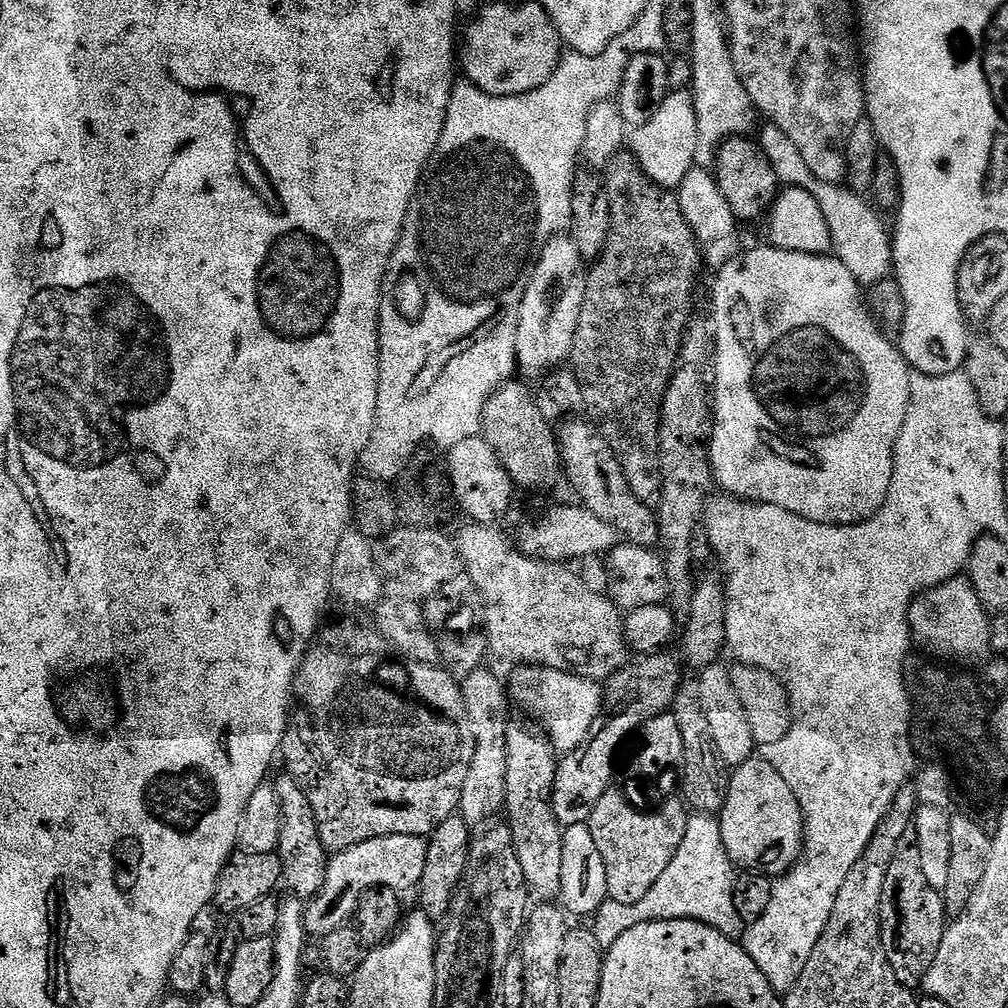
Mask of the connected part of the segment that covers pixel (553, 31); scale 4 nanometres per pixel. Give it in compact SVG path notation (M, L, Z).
M539 2L532 4L488 4L480 12L480 17L468 28L468 37L463 37L462 47L458 52L458 60L467 83L481 88L491 96L521 96L527 92L538 90L552 77L560 64L562 41L560 32L554 26L550 14Z

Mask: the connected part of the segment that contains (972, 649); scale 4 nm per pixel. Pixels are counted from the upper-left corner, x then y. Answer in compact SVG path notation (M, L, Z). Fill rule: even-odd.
M964 574L951 576L946 582L933 588L927 588L908 607L908 628L912 631L912 643L919 642L924 644L925 648L932 649L932 652L955 657L955 660L979 661L983 665L988 664L994 656L992 651L993 625L988 624L988 621L990 621L990 615L983 608L982 602L978 600L978 594L975 593L969 577Z

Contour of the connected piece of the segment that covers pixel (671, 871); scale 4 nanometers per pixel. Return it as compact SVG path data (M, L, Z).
M704 812L689 815L682 846L678 846L662 878L658 878L658 882L654 882L644 895L644 901L638 906L639 919L697 920L718 930L723 936L739 941L744 935L746 923L734 908L732 871L734 865L722 842L719 819Z

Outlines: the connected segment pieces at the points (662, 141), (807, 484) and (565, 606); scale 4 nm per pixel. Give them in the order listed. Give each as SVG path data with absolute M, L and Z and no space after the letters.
M669 91L662 106L658 106L658 110L650 114L650 122L638 126L631 133L630 151L655 187L665 190L678 189L683 179L693 170L700 151L698 114L694 110L691 91Z
M771 246L763 247L752 248L749 252L726 261L716 276L716 285L711 285L710 288L710 315L715 325L714 355L719 361L715 372L720 376L720 381L714 384L714 423L711 425L710 443L707 445L712 479L728 491L725 493L729 497L782 506L782 510L790 510L790 514L798 514L810 522L861 524L888 502L894 470L892 451L896 449L902 422L906 422L910 402L912 378L908 362L899 347L880 333L880 327L872 321L872 314L868 311L862 287L835 255L811 256Z
M509 535L504 540L504 552L494 552L494 554L480 554L484 556L484 562L470 562L472 566L472 575L476 577L476 582L484 590L488 596L489 619L491 621L492 643L495 644L496 651L502 653L502 661L510 662L514 660L517 665L536 665L538 667L553 668L556 671L569 672L572 675L578 675L582 678L606 682L615 672L621 672L624 665L629 663L630 649L628 647L628 639L624 637L624 616L621 609L607 595L599 596L596 592L591 592L584 585L584 580L580 576L575 576L571 572L571 567L565 566L563 563L552 563L546 560L538 560L534 557L527 556L520 551L519 547L514 543L513 537Z

